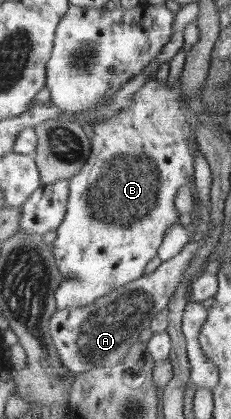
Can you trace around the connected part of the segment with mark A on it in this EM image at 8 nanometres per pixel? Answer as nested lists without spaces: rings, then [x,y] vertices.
[[[199,148],[193,152],[195,159],[195,180],[199,200],[201,200],[201,211],[199,211],[200,224],[197,231],[193,233],[191,241],[186,247],[171,260],[163,261],[151,274],[143,275],[139,280],[121,286],[104,298],[96,300],[95,304],[89,306],[89,320],[81,326],[81,336],[79,336],[79,350],[83,354],[83,360],[87,358],[93,369],[115,367],[122,365],[126,356],[132,351],[132,347],[139,341],[139,334],[151,326],[151,320],[166,308],[171,300],[175,289],[179,288],[185,270],[189,268],[191,258],[195,252],[201,248],[201,242],[205,242],[207,232],[209,232],[209,220],[211,220],[211,168],[204,162]]]

